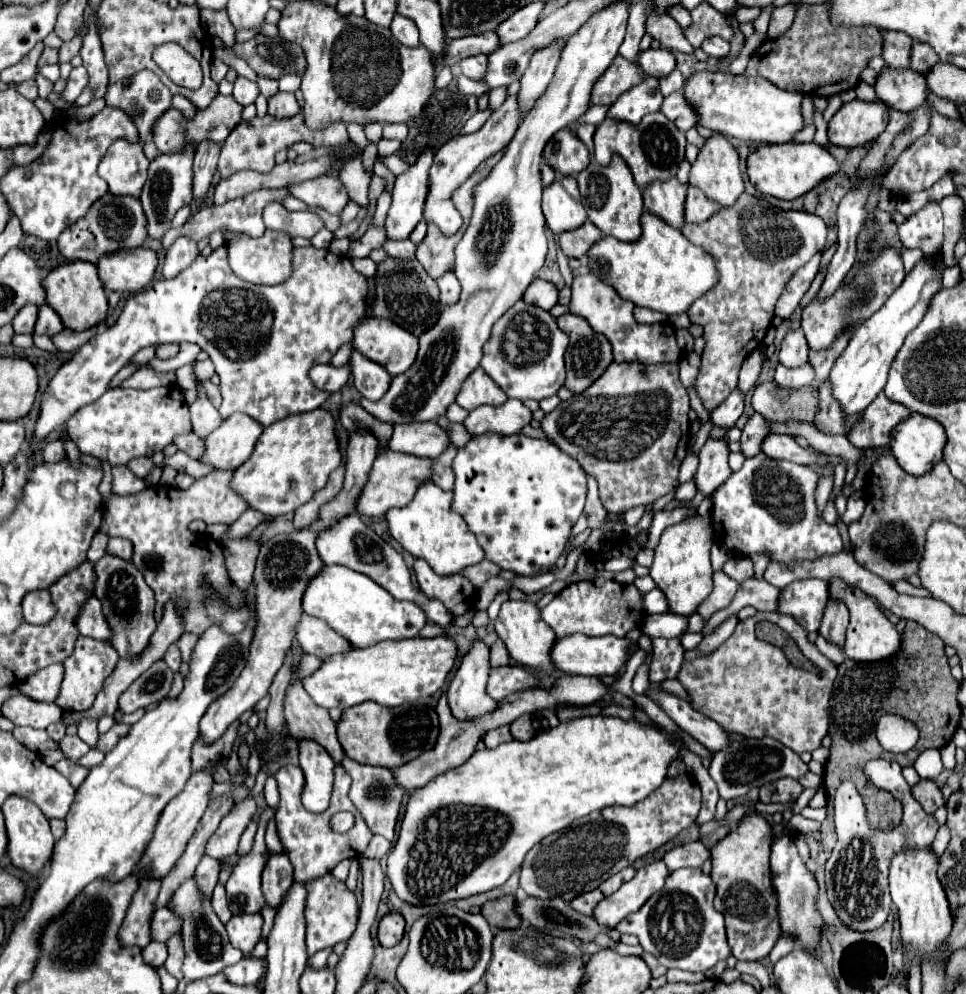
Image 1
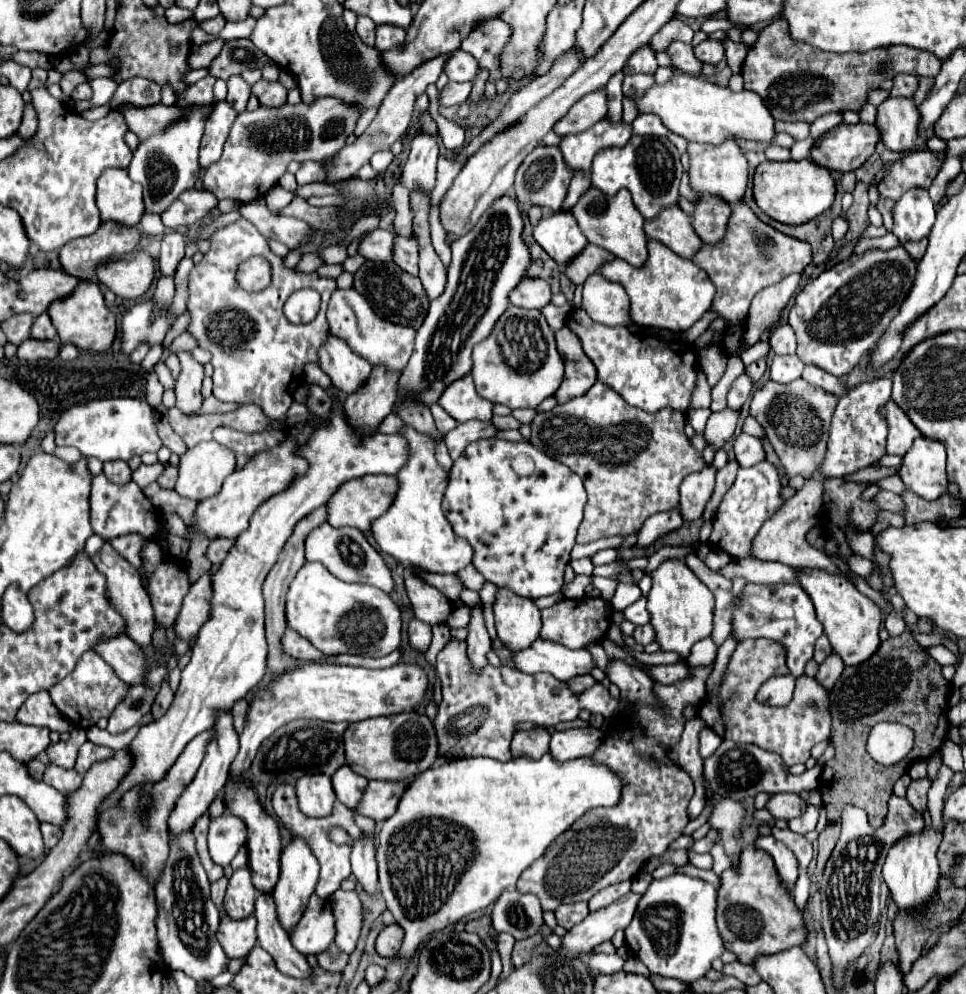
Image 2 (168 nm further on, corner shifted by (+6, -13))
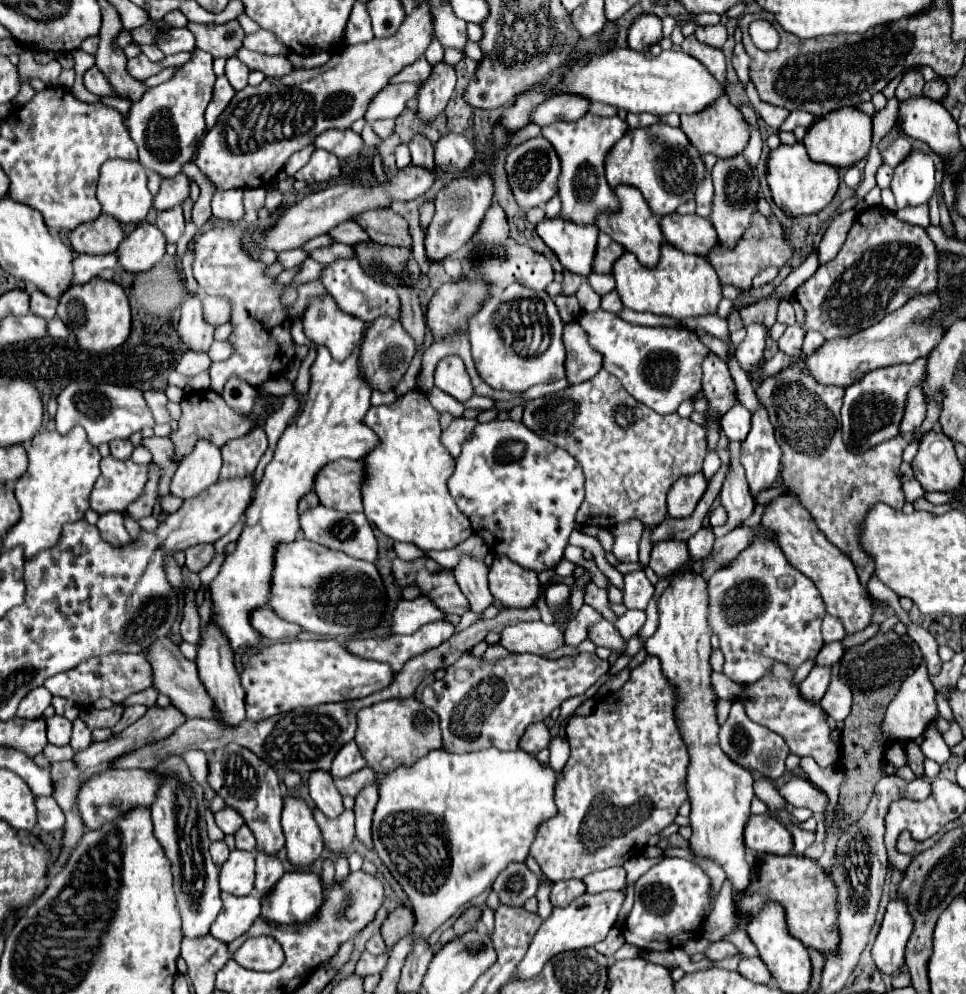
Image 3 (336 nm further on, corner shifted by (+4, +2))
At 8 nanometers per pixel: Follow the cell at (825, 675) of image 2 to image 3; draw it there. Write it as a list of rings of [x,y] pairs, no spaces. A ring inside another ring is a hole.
[[[824,666],[824,668],[812,668],[812,672],[808,674],[808,678],[800,684],[800,692],[806,700],[814,700],[820,702],[822,696],[828,690],[830,684],[830,676],[832,676],[832,666]]]

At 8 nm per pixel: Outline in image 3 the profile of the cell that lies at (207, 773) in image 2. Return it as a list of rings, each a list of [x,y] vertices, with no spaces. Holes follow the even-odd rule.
[[[208,624],[208,628],[206,628],[206,634],[204,634],[202,644],[198,648],[196,666],[198,666],[198,676],[200,676],[202,684],[206,686],[210,698],[214,700],[216,720],[226,724],[228,728],[236,728],[236,724],[240,724],[246,718],[244,690],[242,690],[242,684],[240,684],[240,676],[234,668],[234,654],[230,650],[228,642],[224,640],[224,636],[220,636],[220,630],[214,624]]]

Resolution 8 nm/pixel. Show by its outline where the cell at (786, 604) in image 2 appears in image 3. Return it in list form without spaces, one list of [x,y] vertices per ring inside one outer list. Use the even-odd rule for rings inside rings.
[[[756,538],[750,546],[752,548],[740,552],[738,558],[734,558],[722,570],[714,572],[708,580],[708,620],[712,630],[720,636],[720,650],[724,652],[724,674],[738,684],[750,684],[760,680],[774,660],[782,660],[792,670],[796,670],[802,662],[814,658],[824,646],[820,636],[820,624],[826,610],[814,584],[788,564],[778,544]]]

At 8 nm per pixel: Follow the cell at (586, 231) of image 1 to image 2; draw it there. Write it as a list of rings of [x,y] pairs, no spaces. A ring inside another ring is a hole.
[[[588,245],[586,251],[582,251],[582,255],[578,255],[578,259],[574,259],[574,263],[570,263],[570,267],[564,269],[564,273],[576,283],[576,285],[584,285],[584,281],[592,275],[598,273],[600,265],[612,261],[614,255],[602,247],[596,245]]]

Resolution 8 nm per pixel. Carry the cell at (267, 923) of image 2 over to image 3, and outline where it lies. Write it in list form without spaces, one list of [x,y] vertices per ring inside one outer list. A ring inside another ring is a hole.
[[[258,852],[256,856],[256,892],[264,900],[268,894],[272,894],[272,888],[276,888],[276,880],[284,876],[284,866],[276,856],[266,856]]]

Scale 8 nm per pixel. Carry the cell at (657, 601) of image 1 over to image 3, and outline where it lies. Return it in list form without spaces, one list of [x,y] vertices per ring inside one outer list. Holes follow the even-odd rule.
[[[630,572],[624,576],[626,586],[624,586],[624,606],[626,608],[636,608],[644,610],[648,606],[648,600],[652,600],[654,586],[646,578],[646,574],[640,572]]]

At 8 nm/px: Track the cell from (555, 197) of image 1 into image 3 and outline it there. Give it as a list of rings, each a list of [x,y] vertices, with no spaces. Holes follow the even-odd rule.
[[[544,218],[536,224],[538,236],[552,248],[560,264],[574,272],[588,276],[592,272],[592,258],[596,250],[598,228],[592,224],[572,224],[570,220]]]

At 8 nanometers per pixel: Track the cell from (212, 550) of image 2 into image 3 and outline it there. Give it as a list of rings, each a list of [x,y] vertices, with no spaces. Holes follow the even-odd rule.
[[[196,544],[186,550],[186,568],[190,572],[200,572],[214,558],[214,544]]]

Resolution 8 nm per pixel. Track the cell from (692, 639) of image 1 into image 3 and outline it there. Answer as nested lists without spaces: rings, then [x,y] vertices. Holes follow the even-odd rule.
[[[590,584],[590,586],[588,586],[588,592],[586,592],[586,596],[584,596],[584,602],[586,602],[588,606],[592,606],[594,610],[598,610],[598,612],[600,612],[604,618],[608,618],[612,624],[616,622],[616,616],[614,616],[612,608],[610,608],[606,590],[598,588],[596,584]]]

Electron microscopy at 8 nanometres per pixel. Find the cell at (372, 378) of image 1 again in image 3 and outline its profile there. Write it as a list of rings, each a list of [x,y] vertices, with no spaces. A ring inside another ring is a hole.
[[[332,296],[312,300],[302,316],[304,334],[318,346],[330,350],[334,360],[348,358],[364,338],[366,324],[342,312]]]

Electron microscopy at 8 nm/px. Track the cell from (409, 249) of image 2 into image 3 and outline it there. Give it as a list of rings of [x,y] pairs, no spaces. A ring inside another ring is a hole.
[[[390,208],[384,210],[372,210],[372,212],[362,212],[356,216],[356,222],[368,232],[370,240],[376,244],[386,244],[386,246],[402,246],[402,248],[412,248],[412,236],[408,230],[408,222],[396,214]]]

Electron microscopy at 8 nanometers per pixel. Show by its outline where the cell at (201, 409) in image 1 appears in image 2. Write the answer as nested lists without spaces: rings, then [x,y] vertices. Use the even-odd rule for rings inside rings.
[[[178,351],[176,353],[182,365],[182,373],[176,381],[176,409],[184,413],[196,413],[202,405],[202,379],[204,379],[204,365],[200,365],[190,351]]]

